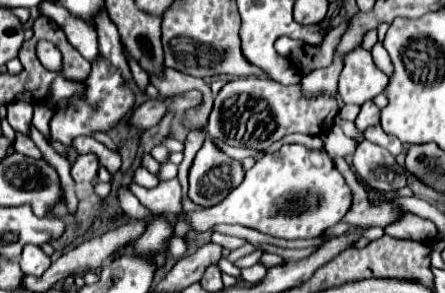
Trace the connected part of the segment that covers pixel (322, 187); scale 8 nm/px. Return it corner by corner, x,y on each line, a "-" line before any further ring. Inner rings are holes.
285,144
277,152
257,158
255,166
245,172
245,180
235,190
231,190
223,202
205,210
187,212
181,218
187,218
191,226
199,232
211,230
215,224
241,224
247,228
255,228
263,234
295,240
295,238
315,238
323,230
335,226
347,214
349,206
351,206
351,190
327,152
309,150
299,144

